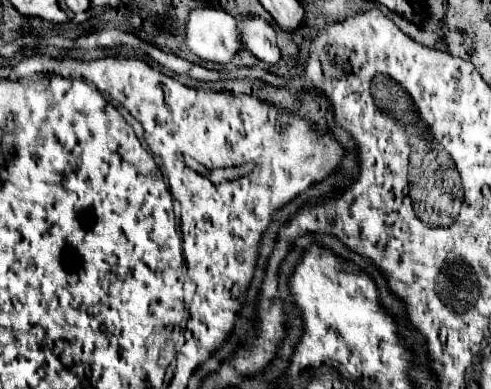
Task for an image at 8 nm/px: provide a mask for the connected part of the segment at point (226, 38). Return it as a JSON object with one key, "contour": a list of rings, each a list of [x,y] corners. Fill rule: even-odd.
{"contour":[[[192,10],[186,28],[188,48],[204,62],[228,66],[244,48],[238,24],[228,12]]]}

